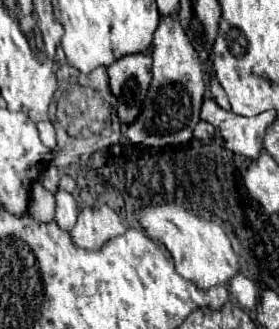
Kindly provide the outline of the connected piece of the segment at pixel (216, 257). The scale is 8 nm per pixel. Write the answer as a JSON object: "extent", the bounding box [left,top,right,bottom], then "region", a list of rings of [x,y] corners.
{"extent":[138,203,240,291],"region":[[[174,203],[150,205],[142,211],[138,211],[138,217],[140,217],[140,223],[146,229],[146,233],[152,239],[158,239],[160,243],[166,245],[166,249],[170,251],[170,255],[176,263],[176,271],[184,279],[192,281],[198,289],[206,291],[216,285],[226,285],[226,283],[230,283],[230,279],[234,275],[240,273],[238,253],[232,249],[228,235],[224,233],[224,229],[218,223],[200,219],[200,217],[192,215],[190,211],[186,211],[184,207],[174,205]]]}

